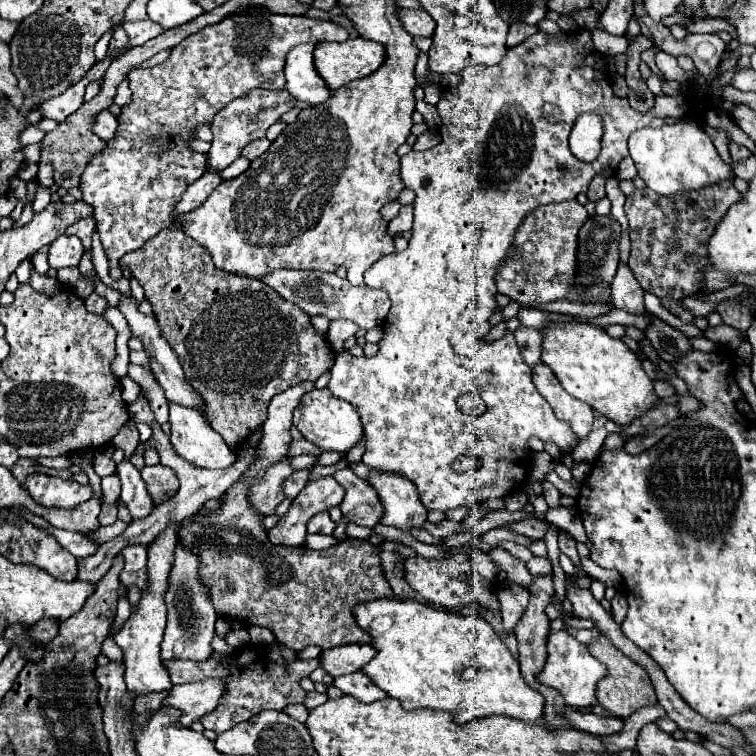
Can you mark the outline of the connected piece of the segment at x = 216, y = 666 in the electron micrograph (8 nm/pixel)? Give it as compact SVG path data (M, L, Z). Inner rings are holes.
M248 644L248 646L232 652L232 656L220 656L220 654L216 654L216 656L212 656L212 660L208 660L206 664L196 664L196 662L188 662L188 660L178 660L178 662L174 660L174 662L164 662L164 666L166 666L168 672L170 672L172 684L196 682L196 680L202 680L202 678L208 678L208 676L212 676L212 678L226 678L226 676L230 676L230 680L228 680L228 696L218 704L218 708L216 708L214 712L210 712L208 716L202 718L204 728L214 730L214 732L220 734L220 732L226 732L228 728L236 726L238 722L244 722L244 720L252 718L254 714L258 714L258 712L262 712L262 710L282 710L282 708L288 706L288 704L304 702L306 692L300 688L298 680L304 678L304 676L308 676L308 674L316 668L316 660L304 660L304 662L302 662L302 660L294 660L294 662L288 664L288 666L280 666L280 664L274 664L274 662L268 658L268 652L262 650L262 646L252 646L252 644Z

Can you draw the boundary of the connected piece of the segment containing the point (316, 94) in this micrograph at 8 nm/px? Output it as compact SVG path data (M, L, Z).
M302 44L292 48L286 58L284 74L286 74L286 88L288 92L308 106L318 106L330 100L334 94L328 84L324 84L322 76L314 68L314 44Z

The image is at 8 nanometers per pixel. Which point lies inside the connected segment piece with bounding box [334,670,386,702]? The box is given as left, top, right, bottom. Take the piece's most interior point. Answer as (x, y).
(357, 684)

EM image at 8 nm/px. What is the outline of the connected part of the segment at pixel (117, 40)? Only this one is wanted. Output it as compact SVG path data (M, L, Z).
M116 26L112 32L112 40L110 40L110 50L124 50L128 46L128 36L124 32L122 26Z

